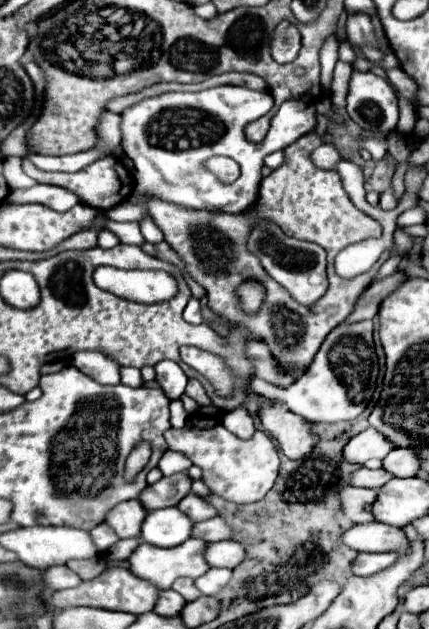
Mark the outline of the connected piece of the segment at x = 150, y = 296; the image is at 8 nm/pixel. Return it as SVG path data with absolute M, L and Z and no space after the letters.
M96 268L94 270L94 282L98 288L112 292L120 298L134 300L140 304L158 304L164 302L164 298L170 298L178 292L178 284L156 284L156 280L140 280L138 272L130 270L118 270L118 268Z

